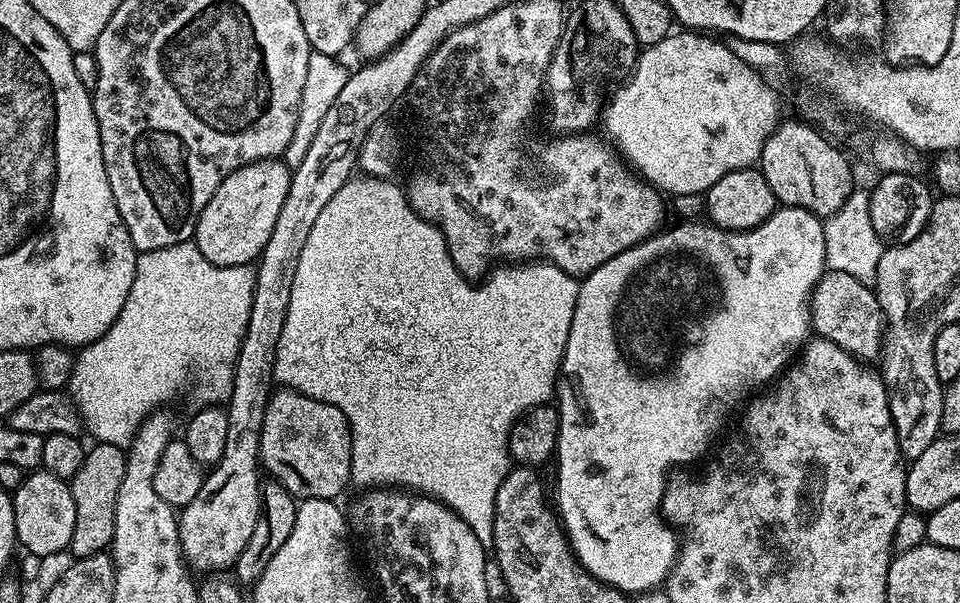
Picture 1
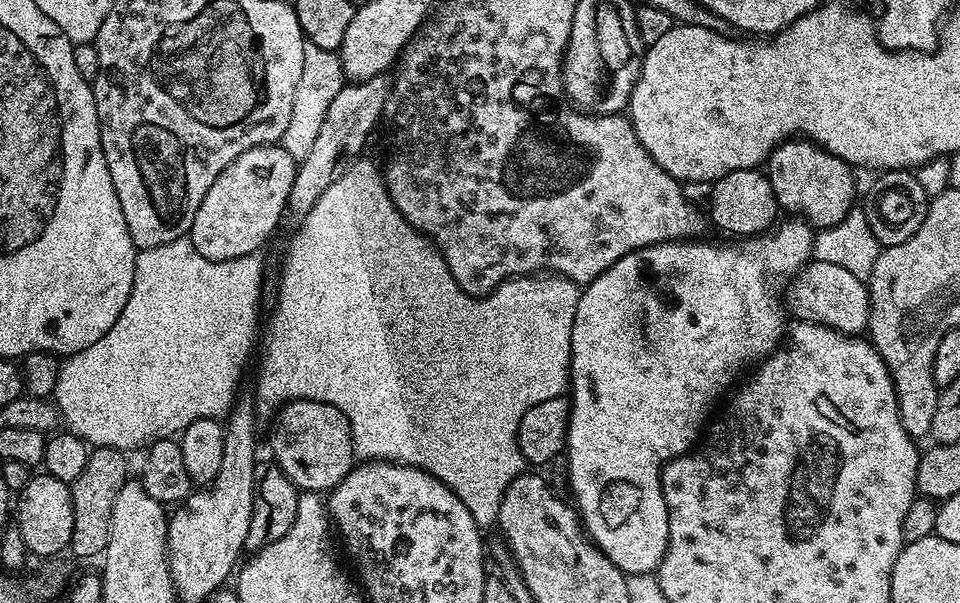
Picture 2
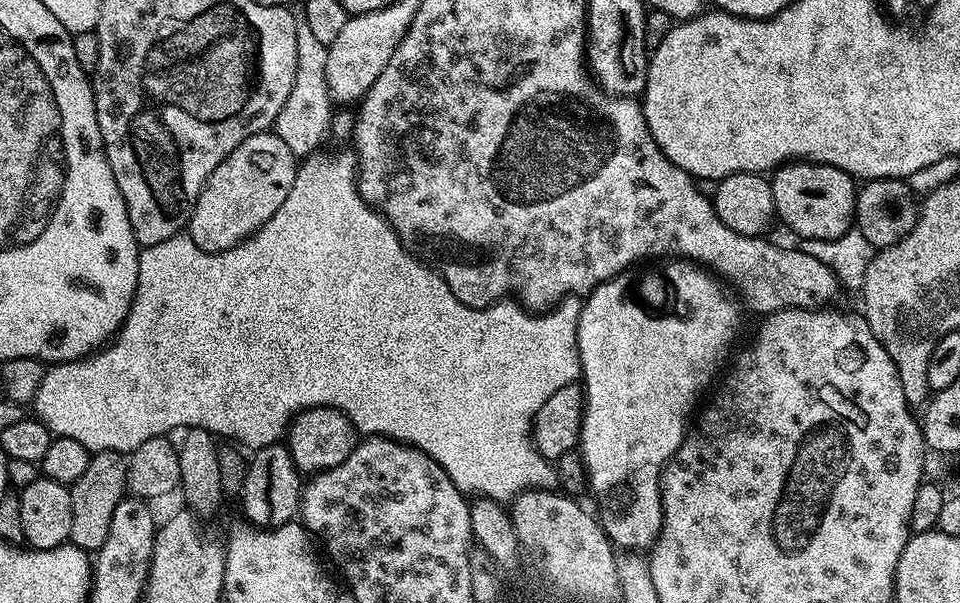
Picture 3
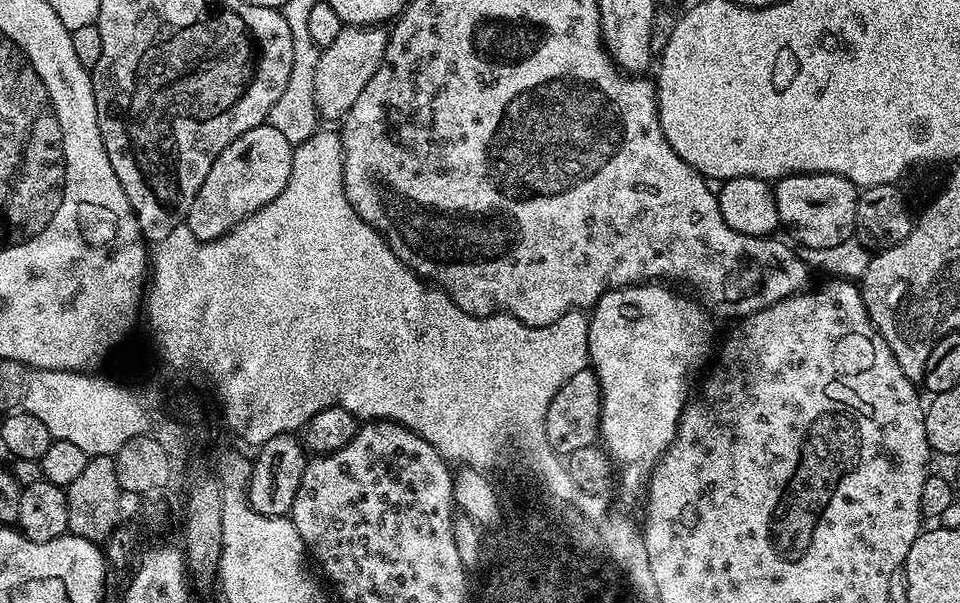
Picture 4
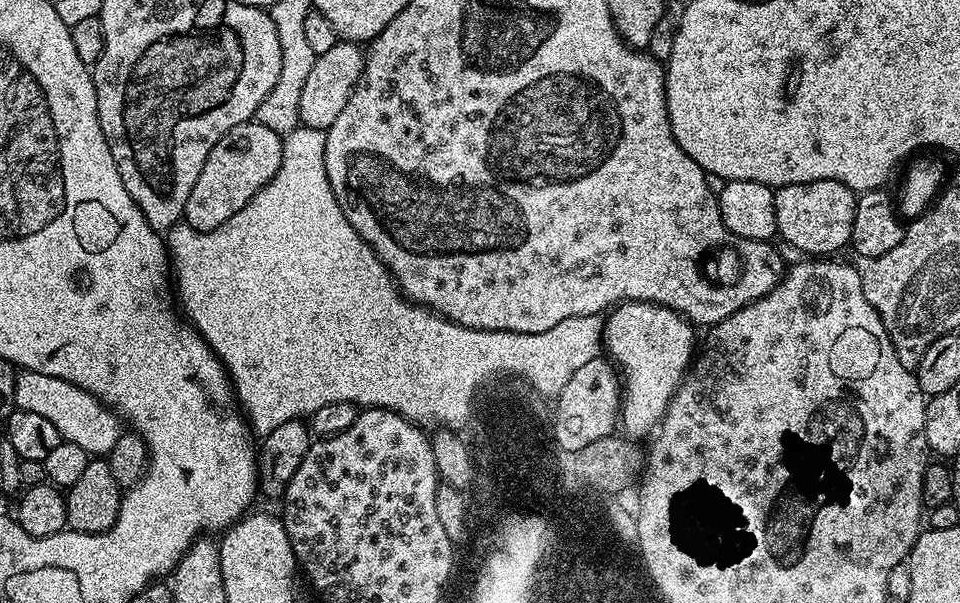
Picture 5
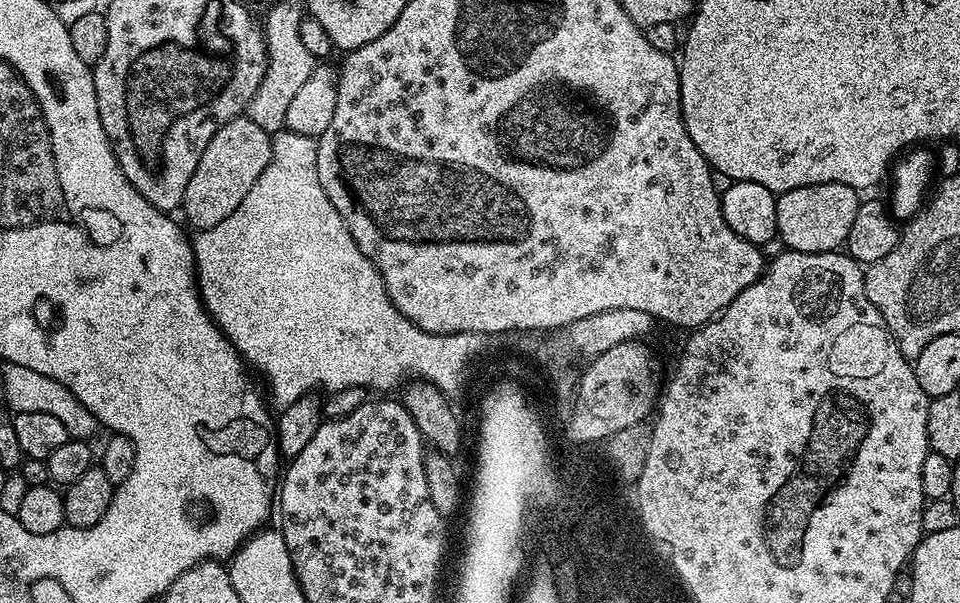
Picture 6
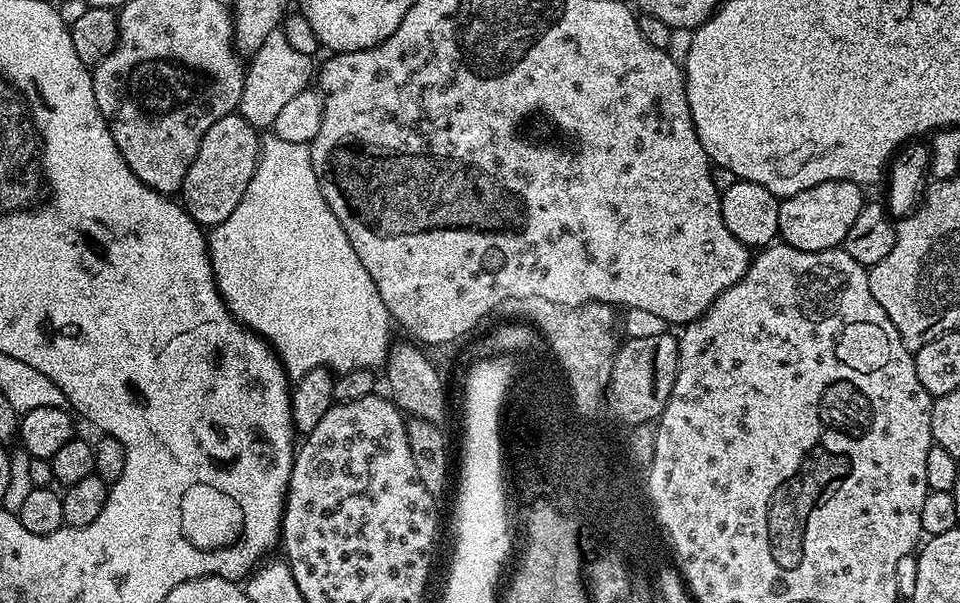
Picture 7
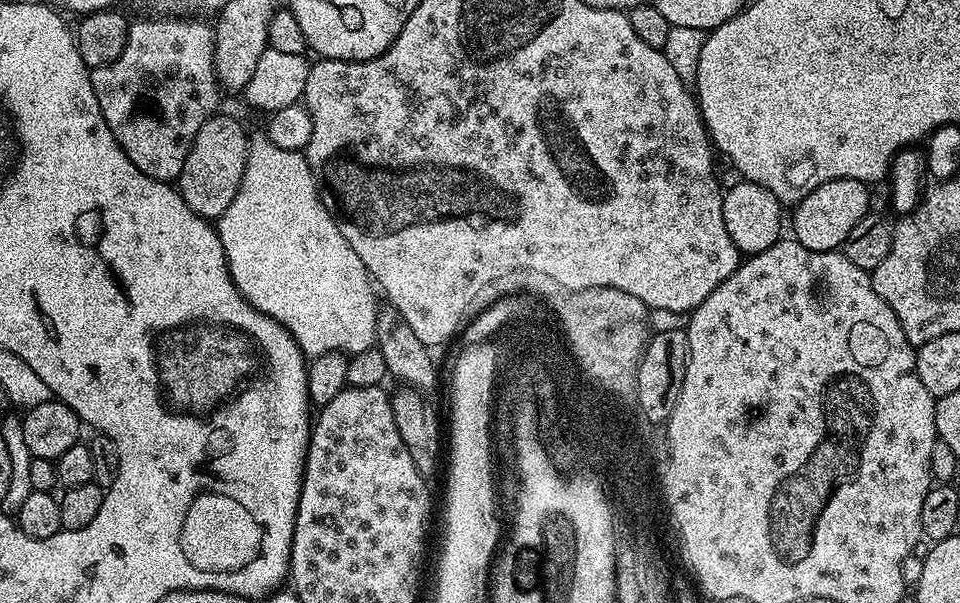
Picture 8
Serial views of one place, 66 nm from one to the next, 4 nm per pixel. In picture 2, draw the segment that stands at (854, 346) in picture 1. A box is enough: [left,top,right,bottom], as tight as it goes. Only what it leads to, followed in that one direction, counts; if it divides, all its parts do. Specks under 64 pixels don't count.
[782,258,868,336]

